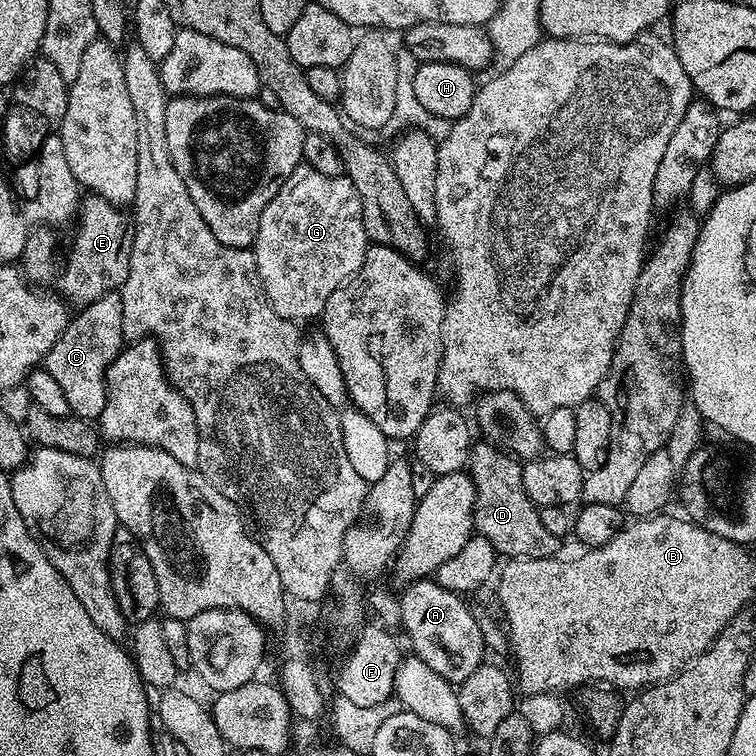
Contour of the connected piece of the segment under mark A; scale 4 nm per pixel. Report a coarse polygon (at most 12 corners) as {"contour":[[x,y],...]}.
{"contour":[[432,578],[398,596],[411,651],[452,685],[485,663],[465,597]]}

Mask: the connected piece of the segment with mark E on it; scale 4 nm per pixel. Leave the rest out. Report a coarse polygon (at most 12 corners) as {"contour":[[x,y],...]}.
{"contour":[[88,194],[55,288],[81,309],[124,287],[136,229]]}

